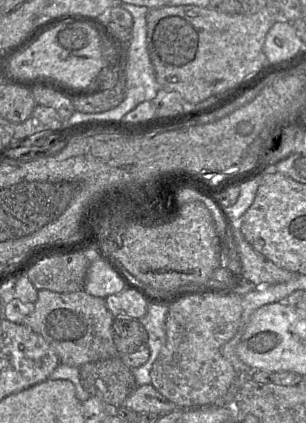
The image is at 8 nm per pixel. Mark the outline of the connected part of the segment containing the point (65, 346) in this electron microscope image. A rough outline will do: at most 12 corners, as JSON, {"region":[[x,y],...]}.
{"region":[[38,290],[22,323],[61,363],[120,356],[105,298]]}

